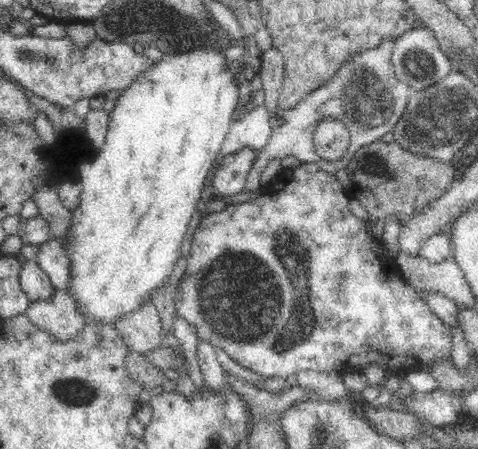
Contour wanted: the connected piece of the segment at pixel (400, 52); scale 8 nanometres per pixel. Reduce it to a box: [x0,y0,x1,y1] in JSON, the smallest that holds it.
[392,24,452,91]

